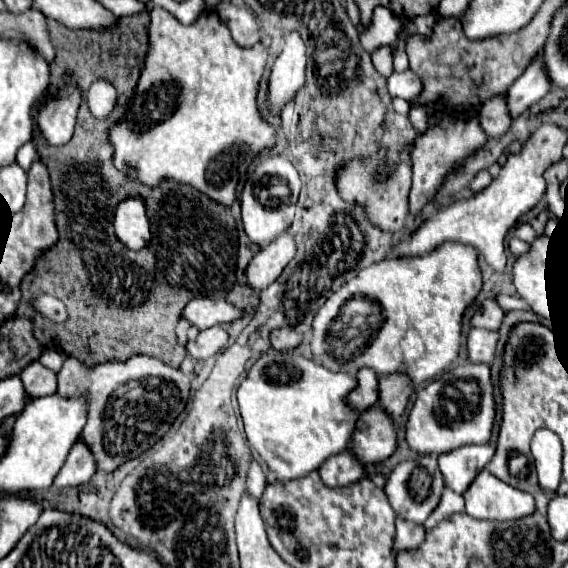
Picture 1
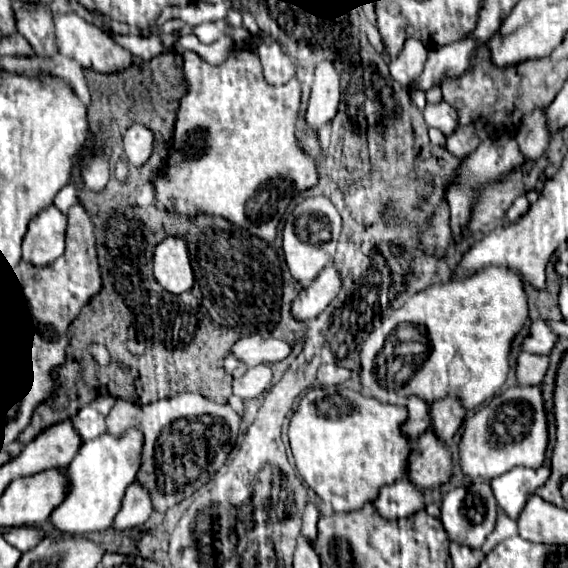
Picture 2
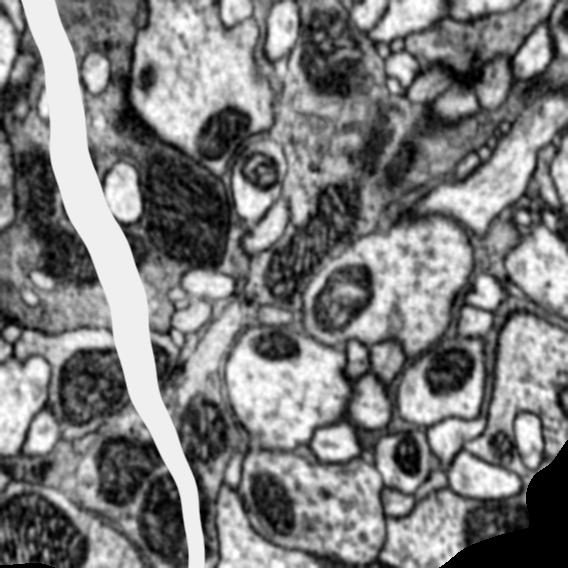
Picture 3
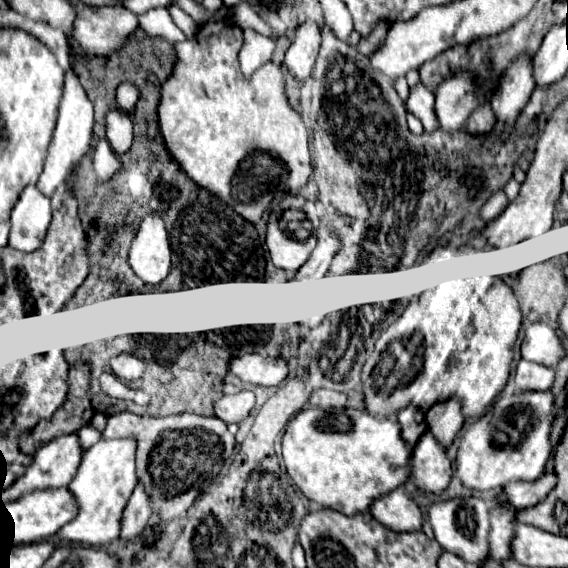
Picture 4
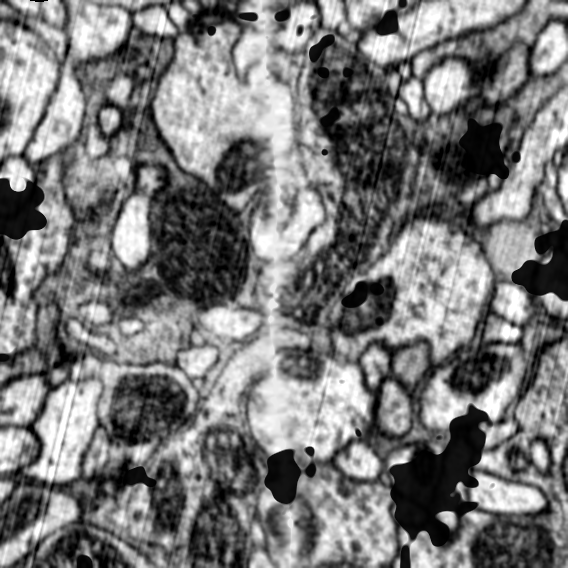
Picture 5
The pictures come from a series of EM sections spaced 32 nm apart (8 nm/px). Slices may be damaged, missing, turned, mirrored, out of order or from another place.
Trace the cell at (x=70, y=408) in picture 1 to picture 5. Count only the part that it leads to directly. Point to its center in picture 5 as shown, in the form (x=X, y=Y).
(x=67, y=426)

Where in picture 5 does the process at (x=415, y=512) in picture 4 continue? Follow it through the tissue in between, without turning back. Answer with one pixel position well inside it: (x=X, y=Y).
(x=358, y=462)

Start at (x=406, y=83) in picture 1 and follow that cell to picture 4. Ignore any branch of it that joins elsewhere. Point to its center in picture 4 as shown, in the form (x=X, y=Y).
(x=421, y=103)

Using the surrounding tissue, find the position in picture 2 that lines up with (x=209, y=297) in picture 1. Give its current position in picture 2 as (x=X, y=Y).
(x=253, y=334)

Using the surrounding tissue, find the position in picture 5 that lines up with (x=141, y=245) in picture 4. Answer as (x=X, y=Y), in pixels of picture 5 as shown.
(x=122, y=226)

